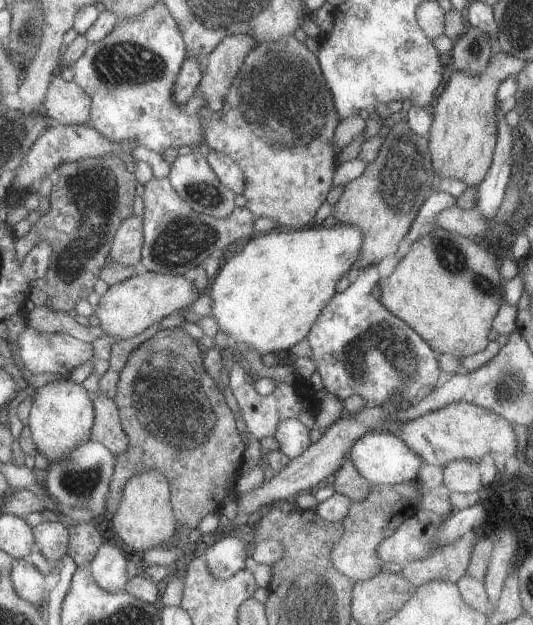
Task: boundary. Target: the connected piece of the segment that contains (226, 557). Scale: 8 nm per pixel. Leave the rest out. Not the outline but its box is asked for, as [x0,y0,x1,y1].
[204,534,249,579]

